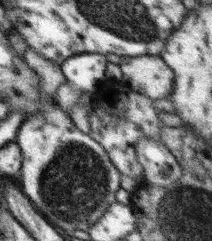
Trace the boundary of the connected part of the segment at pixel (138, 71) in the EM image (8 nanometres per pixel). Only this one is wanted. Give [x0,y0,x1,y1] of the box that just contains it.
[122,55,174,99]

